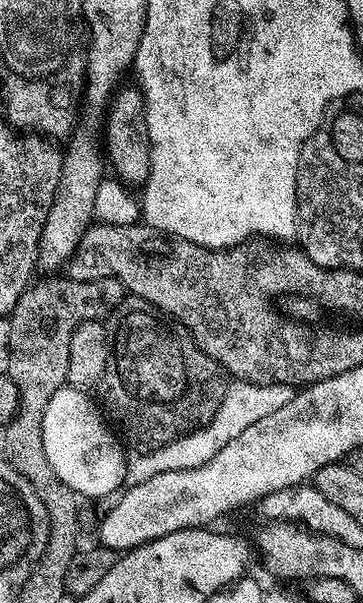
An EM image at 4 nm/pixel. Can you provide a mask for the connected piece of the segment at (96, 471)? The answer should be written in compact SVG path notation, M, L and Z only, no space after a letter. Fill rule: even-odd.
M72 388L54 391L46 407L46 415L42 415L42 435L42 447L46 447L50 467L54 467L58 479L62 479L62 483L66 483L66 487L73 489L81 498L111 498L125 482L129 458L125 452L116 452L116 441L105 435L104 425L100 425L100 417L96 417L92 405L88 405L88 401L84 401L84 397Z

